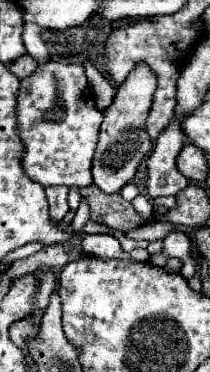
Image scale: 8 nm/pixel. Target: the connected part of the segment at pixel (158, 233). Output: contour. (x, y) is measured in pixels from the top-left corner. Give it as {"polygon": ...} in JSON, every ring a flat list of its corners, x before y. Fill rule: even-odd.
{"polygon":[[155,221,151,225,141,225,139,229,129,229,125,231,125,237,129,239,147,239,147,241,157,241,157,239,163,239,169,231,173,231,175,227,171,223,163,223,163,221]]}

